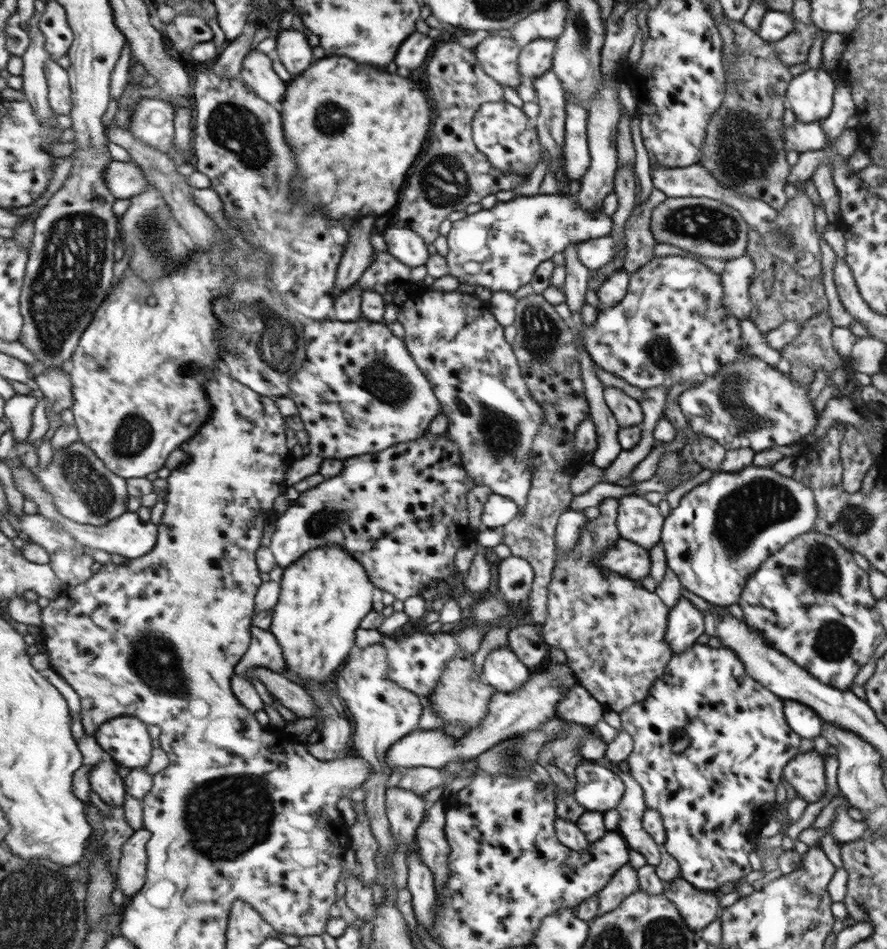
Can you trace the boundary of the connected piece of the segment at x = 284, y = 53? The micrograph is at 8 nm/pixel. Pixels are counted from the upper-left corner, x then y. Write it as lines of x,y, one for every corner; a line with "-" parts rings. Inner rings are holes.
292,28
282,29
276,39
279,57
293,77
303,75
317,62
314,48
304,32

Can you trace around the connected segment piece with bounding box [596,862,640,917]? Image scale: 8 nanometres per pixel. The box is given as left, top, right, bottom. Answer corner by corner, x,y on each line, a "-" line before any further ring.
628,862
616,871
614,878
597,894
598,914
596,916
600,917
615,910
628,895
638,891
639,888
639,873

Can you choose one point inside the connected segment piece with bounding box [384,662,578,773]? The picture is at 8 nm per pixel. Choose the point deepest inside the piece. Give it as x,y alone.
527,708

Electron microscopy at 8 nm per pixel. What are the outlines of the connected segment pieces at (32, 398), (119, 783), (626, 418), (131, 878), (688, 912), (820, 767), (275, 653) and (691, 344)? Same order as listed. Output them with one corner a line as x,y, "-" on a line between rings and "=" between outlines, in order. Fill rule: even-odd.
41,390
31,395
16,395
12,400
8,400
4,417
5,420
11,422
17,442
30,440
32,430
34,430
34,412
44,397
45,393
=
112,758
111,760
104,760
99,762
92,773
90,773
90,780
94,791
108,804
118,805
118,807
126,806
126,795
128,795
128,788
126,786
125,778
120,776
121,765
=
604,387
603,396
608,408
616,417
619,427
640,425
644,418
642,403
628,396
622,389
=
146,827
137,833
124,846
124,858
120,864
118,888
126,896
135,897
146,886
149,873
149,843
152,831
=
682,877
663,882
664,892
676,904
690,928
700,932
718,916
718,898
710,891
700,890
=
814,750
799,753
784,768
784,778
808,804
818,802
826,792
824,758
=
252,625
252,646
244,660
236,666
236,675
245,676
254,666
264,666
278,673
289,671
288,660
278,637
270,630
=
682,256
654,257
630,276
630,290
624,299
612,307
599,308
595,324
582,328
582,345
600,368
640,389
656,386
668,386
671,389
679,382
704,382
712,378
714,372
724,364
752,358
746,342
742,352
740,322
722,305
724,287
720,275
708,266

